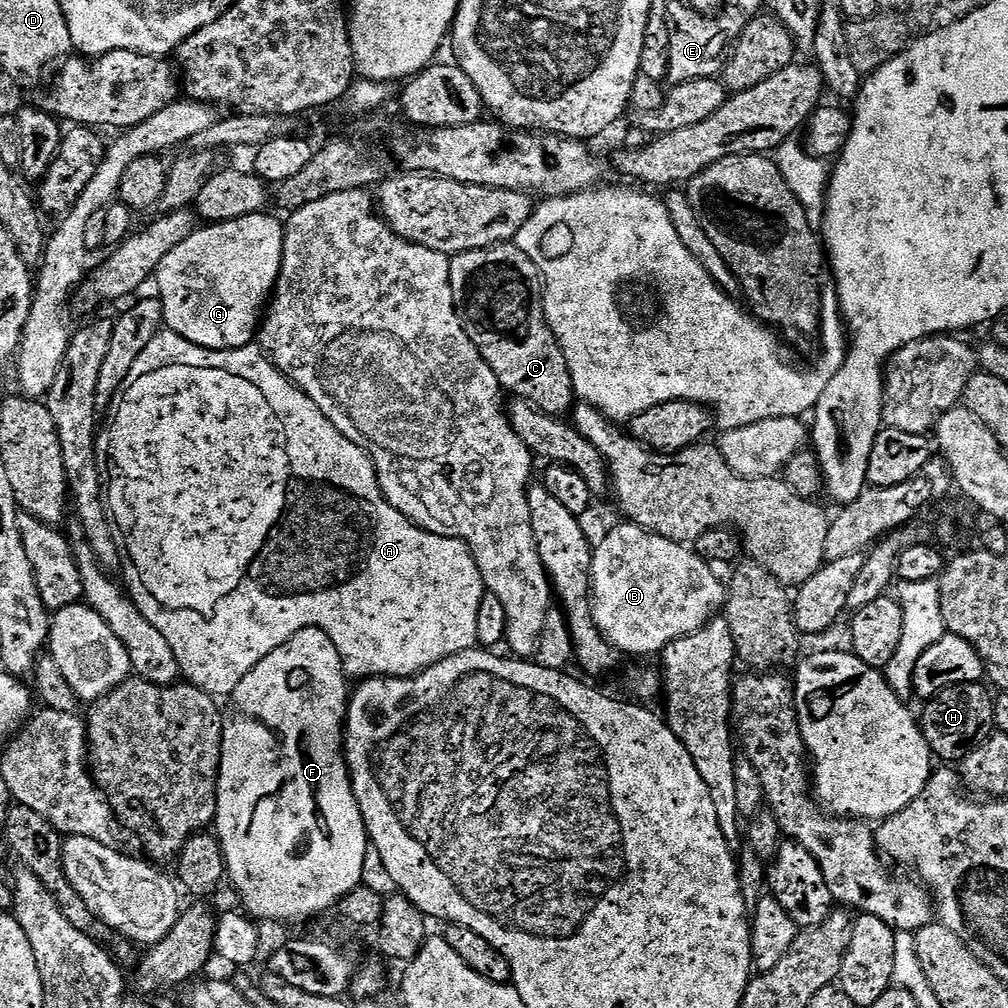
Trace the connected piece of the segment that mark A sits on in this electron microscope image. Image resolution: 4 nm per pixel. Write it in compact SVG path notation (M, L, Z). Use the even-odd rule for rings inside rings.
M162 330L154 342L150 342L150 346L138 354L138 362L134 362L131 380L123 396L120 405L119 402L115 405L116 417L108 432L108 460L112 465L106 468L106 503L127 556L122 564L122 576L128 579L127 591L146 622L150 622L154 630L162 630L162 636L170 642L187 683L217 698L231 697L238 682L242 682L242 678L246 678L246 674L250 674L250 670L254 670L254 666L258 666L266 654L274 654L282 642L290 642L290 638L294 638L294 634L303 628L321 628L332 639L334 646L338 646L345 673L352 678L415 676L440 660L477 647L478 608L482 606L486 589L480 567L468 545L452 536L439 536L418 527L406 514L392 506L380 489L371 455L361 445L341 434L311 398L293 380L277 370L259 343L253 342L232 352L210 350L174 331ZM180 532L184 544L178 544L178 550L208 552L208 558L212 558L212 568L208 562L208 570L204 570L202 576L192 576L190 570L188 574L180 576L180 554L176 554L178 560L174 578L172 534Z

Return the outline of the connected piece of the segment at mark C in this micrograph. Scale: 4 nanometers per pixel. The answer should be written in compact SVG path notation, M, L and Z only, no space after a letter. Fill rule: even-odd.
M515 242L460 252L450 259L450 280L454 302L464 322L466 334L490 370L494 370L501 389L505 393L513 392L513 397L530 402L551 416L563 417L571 413L578 397L570 378L570 366L554 330L550 330L548 325L544 313L544 282L538 266L534 266L529 256L522 254Z

